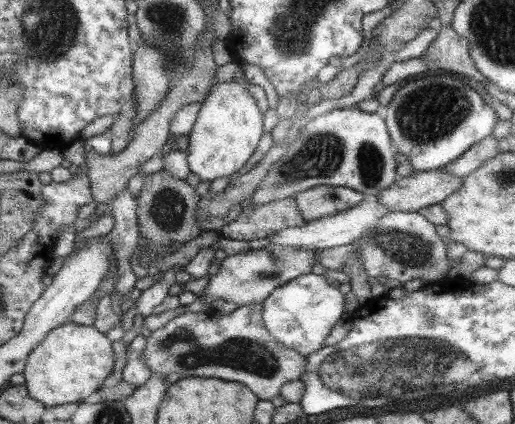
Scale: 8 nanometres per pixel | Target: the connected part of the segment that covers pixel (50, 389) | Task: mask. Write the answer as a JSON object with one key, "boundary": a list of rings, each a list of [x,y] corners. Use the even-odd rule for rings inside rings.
{"boundary":[[[67,321],[47,332],[45,338],[27,355],[25,368],[22,372],[26,395],[42,403],[45,408],[63,404],[75,406],[100,388],[104,382],[103,380],[112,372],[113,362],[114,357],[113,350],[111,349],[111,341],[103,333],[95,329],[92,325],[82,326]]]}

